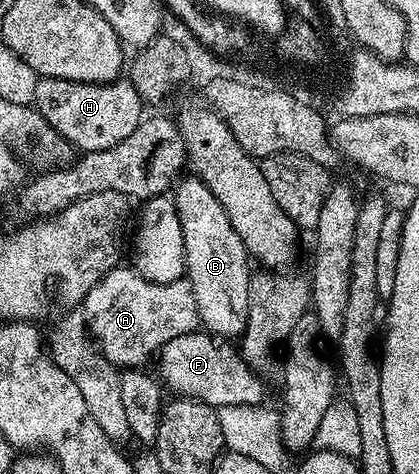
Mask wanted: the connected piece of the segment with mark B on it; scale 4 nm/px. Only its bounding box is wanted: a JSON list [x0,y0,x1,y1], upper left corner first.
[174,176,250,340]

